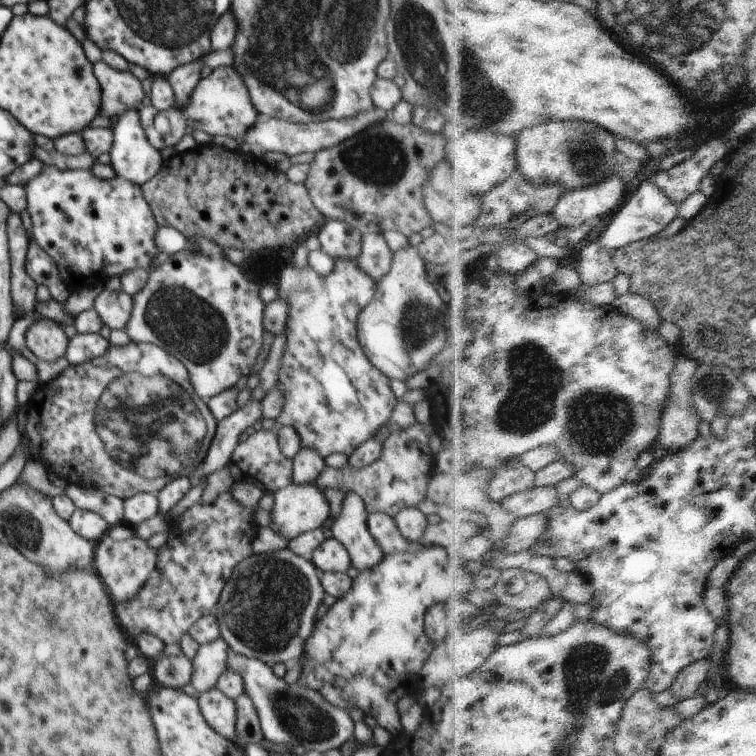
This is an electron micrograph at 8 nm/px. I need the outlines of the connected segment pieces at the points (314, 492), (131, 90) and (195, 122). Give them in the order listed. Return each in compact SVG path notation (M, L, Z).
M294 484L277 490L269 527L286 540L321 528L330 518L330 506L322 489L312 484Z
M104 61L93 64L93 73L100 83L102 106L100 116L109 120L113 116L120 118L126 110L139 110L143 107L145 97L142 81L131 72L114 70Z
M233 66L217 67L209 76L201 78L191 92L188 108L184 108L186 124L192 130L203 130L210 136L223 136L239 141L258 120L260 112L250 102L250 92L242 76Z

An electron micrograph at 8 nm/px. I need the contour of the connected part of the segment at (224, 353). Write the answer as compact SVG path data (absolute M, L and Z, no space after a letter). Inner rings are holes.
M204 236L188 239L198 250L172 254L169 260L150 272L146 285L132 297L132 316L126 324L126 334L134 343L150 343L164 348L182 362L189 372L198 396L207 399L235 387L242 376L249 376L256 364L264 340L263 312L260 285L248 280L239 266L226 260L223 248Z

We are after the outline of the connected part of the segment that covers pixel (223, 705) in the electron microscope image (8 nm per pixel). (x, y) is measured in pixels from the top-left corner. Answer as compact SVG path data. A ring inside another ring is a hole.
M216 686L200 693L197 700L199 708L208 726L220 736L232 741L237 740L236 704L234 700L224 696Z

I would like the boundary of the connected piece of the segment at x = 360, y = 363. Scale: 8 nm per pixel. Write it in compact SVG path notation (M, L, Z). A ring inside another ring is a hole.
M334 258L334 270L326 276L316 274L309 265L303 268L288 265L281 272L277 287L278 298L288 304L284 331L286 346L276 384L284 396L284 406L276 420L277 425L294 428L300 437L301 448L316 450L323 459L336 453L350 456L387 424L398 401L390 388L389 378L368 360L358 342L358 315L376 296L376 281L360 269L357 258Z

